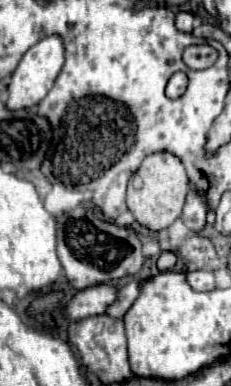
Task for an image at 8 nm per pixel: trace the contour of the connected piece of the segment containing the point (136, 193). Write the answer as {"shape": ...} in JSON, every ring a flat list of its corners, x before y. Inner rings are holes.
{"shape":[[154,153,142,161,140,169,130,179,126,205,142,227,150,231,160,231,160,229,168,229,182,215,182,207,188,191,190,187,182,161,172,153]]}

